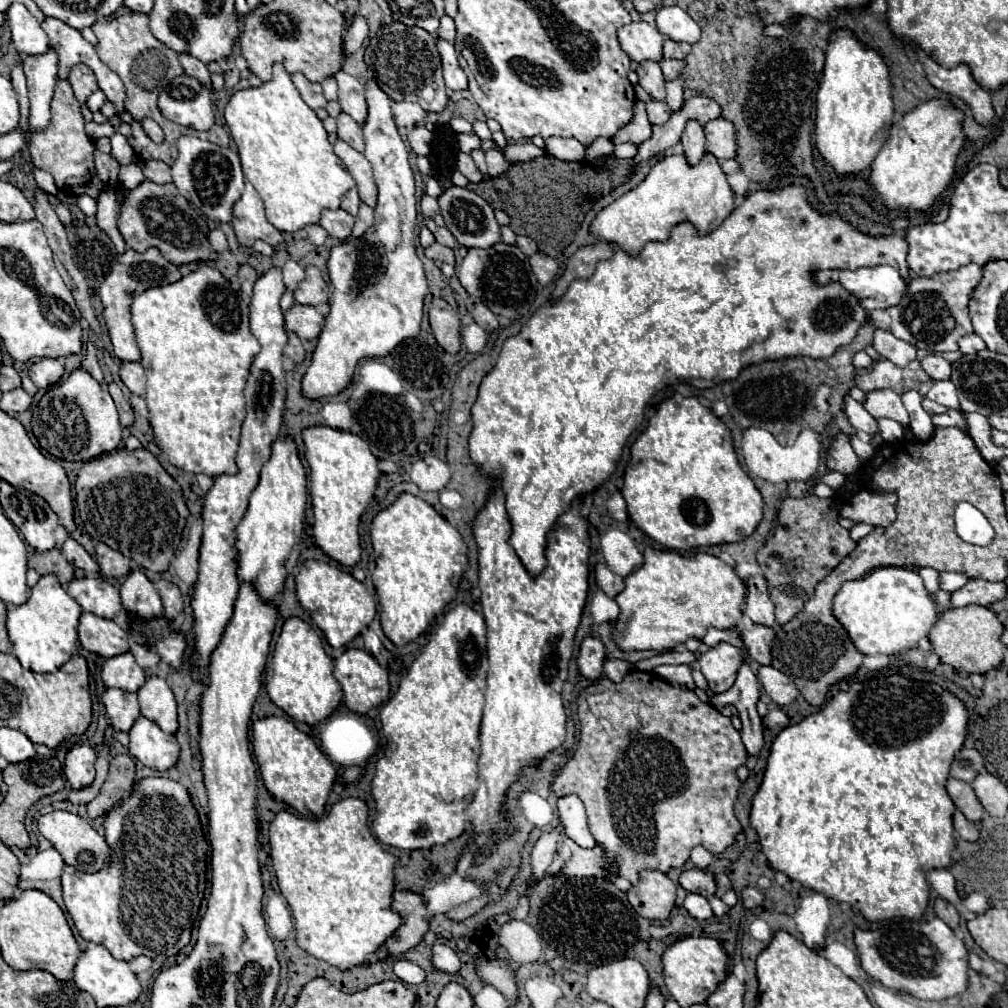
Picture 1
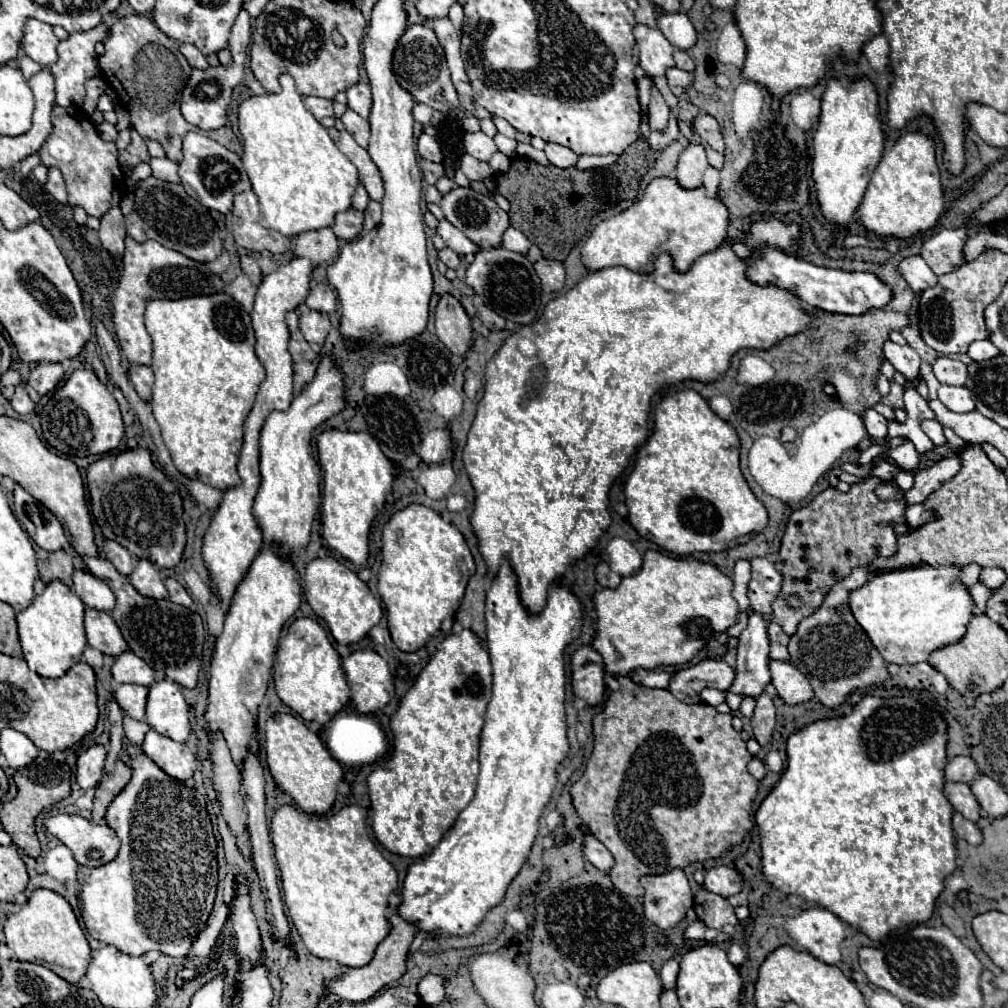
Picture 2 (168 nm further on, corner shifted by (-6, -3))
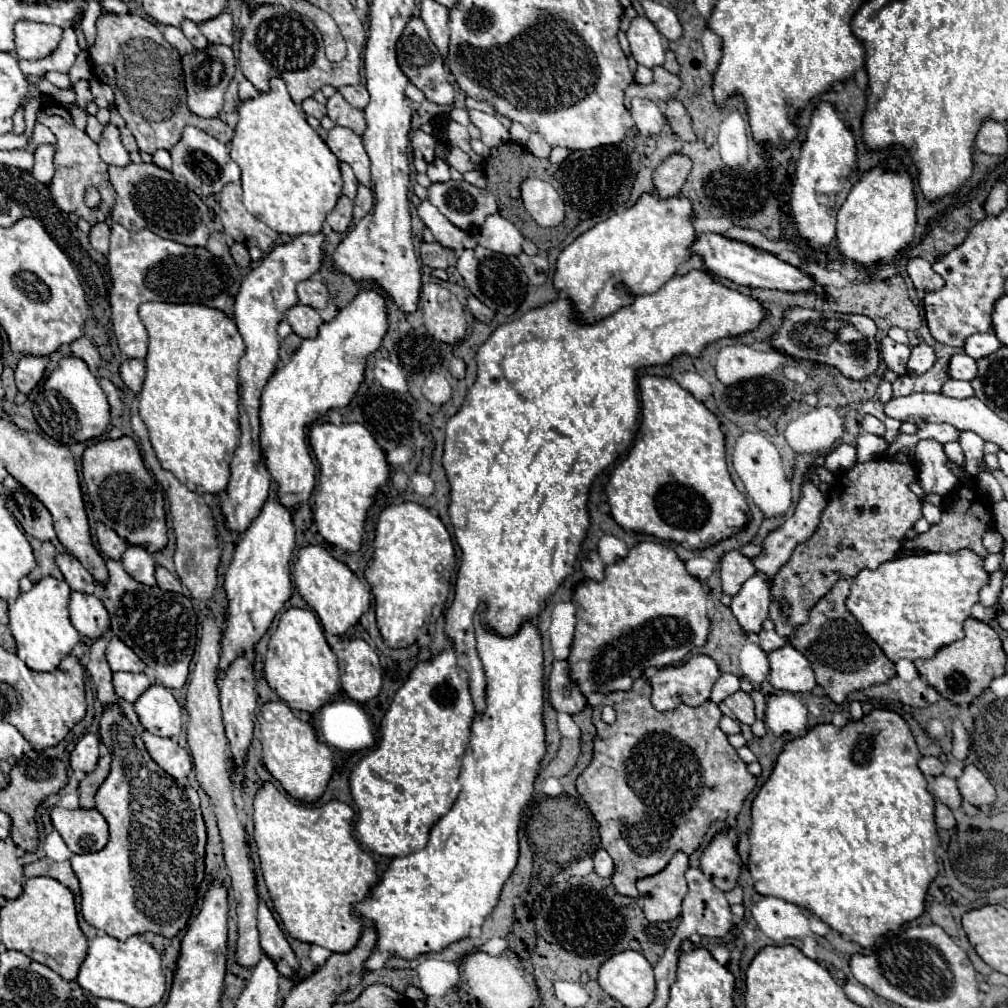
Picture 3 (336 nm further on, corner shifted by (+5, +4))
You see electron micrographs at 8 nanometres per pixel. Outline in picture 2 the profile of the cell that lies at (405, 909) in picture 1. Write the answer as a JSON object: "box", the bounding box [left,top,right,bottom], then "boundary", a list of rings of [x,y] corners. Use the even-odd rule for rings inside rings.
{"box":[327,914,417,1002],"boundary":[[[393,914],[389,918],[389,922],[391,922],[391,932],[377,946],[377,952],[375,952],[373,960],[367,966],[363,966],[363,968],[351,968],[347,974],[343,974],[343,978],[333,980],[331,984],[327,984],[327,994],[337,994],[341,1000],[349,1000],[349,1002],[369,1000],[383,986],[387,986],[393,980],[399,980],[405,974],[407,960],[409,960],[409,948],[411,948],[411,942],[413,942],[415,934],[417,934],[417,928],[415,928],[415,924],[403,920],[399,914]]]}

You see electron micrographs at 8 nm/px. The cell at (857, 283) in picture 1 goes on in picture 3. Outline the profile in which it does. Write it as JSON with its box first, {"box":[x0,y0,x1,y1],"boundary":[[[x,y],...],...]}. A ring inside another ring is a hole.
{"box":[690,233,822,293],"boundary":[[[700,233],[696,235],[694,243],[690,245],[690,253],[698,255],[704,263],[704,269],[712,275],[724,277],[728,281],[734,281],[738,285],[746,287],[762,287],[762,289],[780,289],[780,291],[814,291],[822,293],[822,287],[812,281],[812,277],[804,275],[800,269],[792,267],[790,263],[778,259],[776,255],[770,253],[760,253],[754,247],[742,243],[742,241],[732,241],[726,239],[718,233]]]}

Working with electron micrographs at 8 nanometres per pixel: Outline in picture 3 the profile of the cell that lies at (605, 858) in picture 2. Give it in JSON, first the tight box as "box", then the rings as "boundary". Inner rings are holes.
{"box":[592,849,614,877],"boundary":[[[598,849],[594,853],[592,861],[594,861],[594,871],[600,877],[612,877],[612,873],[614,873],[614,861],[612,861],[612,857],[604,849]]]}

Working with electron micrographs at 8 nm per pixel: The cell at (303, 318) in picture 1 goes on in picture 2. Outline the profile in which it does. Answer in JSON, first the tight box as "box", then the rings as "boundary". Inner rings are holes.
{"box":[299,312,331,344],"boundary":[[[309,312],[299,318],[299,330],[303,338],[311,344],[323,344],[327,338],[327,332],[331,328],[329,316],[325,312]]]}

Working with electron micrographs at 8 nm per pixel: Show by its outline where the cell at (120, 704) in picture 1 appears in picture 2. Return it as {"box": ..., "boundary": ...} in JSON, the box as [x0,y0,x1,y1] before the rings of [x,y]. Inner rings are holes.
{"box":[115,684,147,722],"boundary":[[[119,684],[115,686],[115,700],[127,716],[131,716],[133,720],[145,722],[147,688],[135,686],[135,684]]]}

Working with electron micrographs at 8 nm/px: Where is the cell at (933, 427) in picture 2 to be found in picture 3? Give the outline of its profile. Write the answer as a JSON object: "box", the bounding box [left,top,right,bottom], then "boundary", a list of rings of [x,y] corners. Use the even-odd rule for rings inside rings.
{"box":[918,423,960,443],"boundary":[[[932,423],[932,425],[918,425],[918,437],[920,439],[936,439],[940,443],[958,441],[960,429],[948,425],[948,423]]]}

